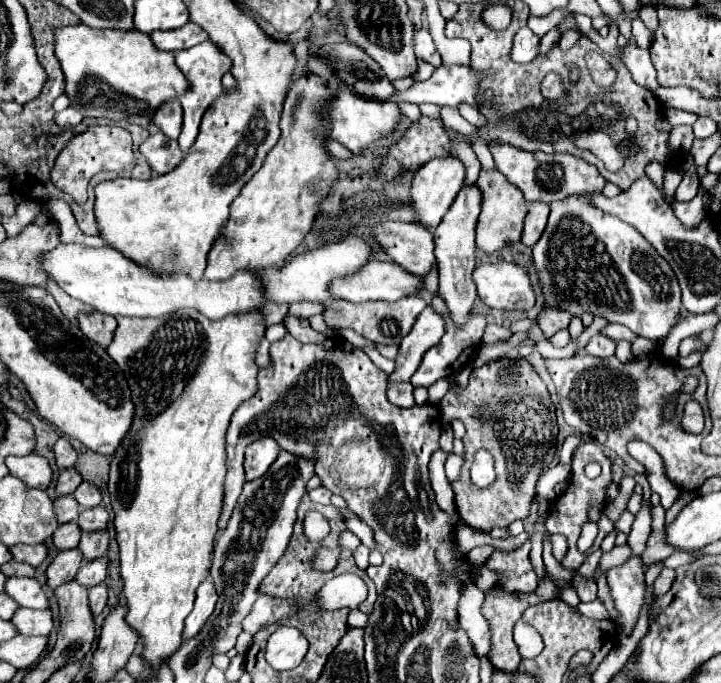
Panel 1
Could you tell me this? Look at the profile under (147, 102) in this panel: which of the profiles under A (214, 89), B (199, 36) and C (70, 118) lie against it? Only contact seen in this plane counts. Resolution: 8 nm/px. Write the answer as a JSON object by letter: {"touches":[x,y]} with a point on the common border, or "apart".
{"A":{"touches":[183,74]},"B":{"touches":[157,47]},"C":{"touches":[78,110]}}

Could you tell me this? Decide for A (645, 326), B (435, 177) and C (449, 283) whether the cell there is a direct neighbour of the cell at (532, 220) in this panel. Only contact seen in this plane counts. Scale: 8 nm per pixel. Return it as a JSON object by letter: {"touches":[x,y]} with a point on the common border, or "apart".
{"A":{"touches":[545,226]},"B":"apart","C":"apart"}

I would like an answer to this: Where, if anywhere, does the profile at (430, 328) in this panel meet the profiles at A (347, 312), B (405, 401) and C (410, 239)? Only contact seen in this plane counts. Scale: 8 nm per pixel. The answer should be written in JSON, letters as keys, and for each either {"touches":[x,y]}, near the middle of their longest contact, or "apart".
{"A":{"touches":[412,325]},"B":{"touches":[398,381]},"C":"apart"}

